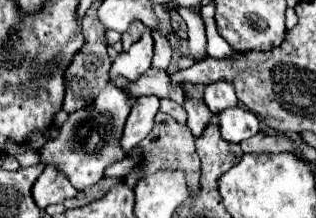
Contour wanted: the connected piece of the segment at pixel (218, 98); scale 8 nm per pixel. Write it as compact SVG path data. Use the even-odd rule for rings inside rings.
M217 81L217 83L211 83L209 87L205 87L203 99L205 99L207 107L209 107L213 113L221 113L223 109L239 103L239 101L235 99L233 85L231 85L231 83L225 83L225 81Z

